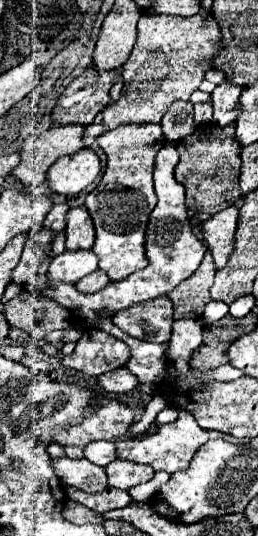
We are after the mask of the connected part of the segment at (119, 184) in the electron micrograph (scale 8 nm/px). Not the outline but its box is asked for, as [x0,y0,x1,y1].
[84,124,164,280]

